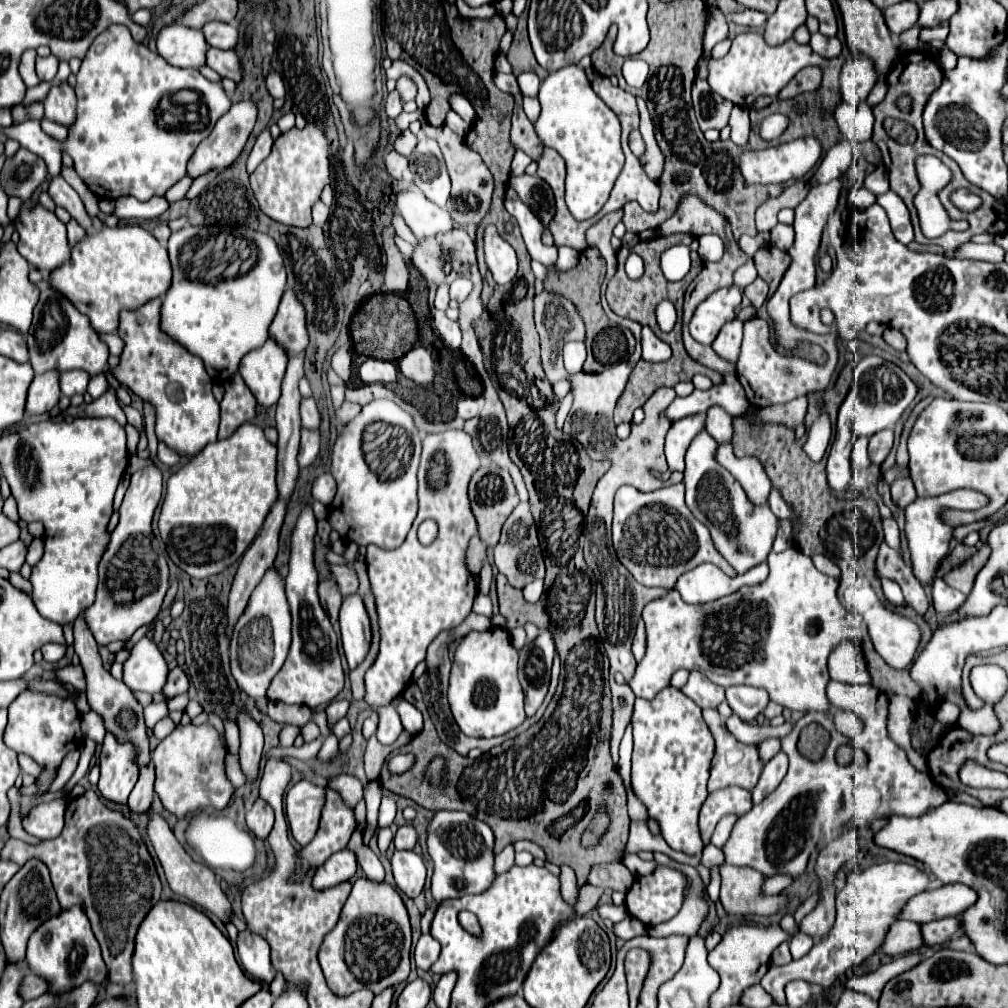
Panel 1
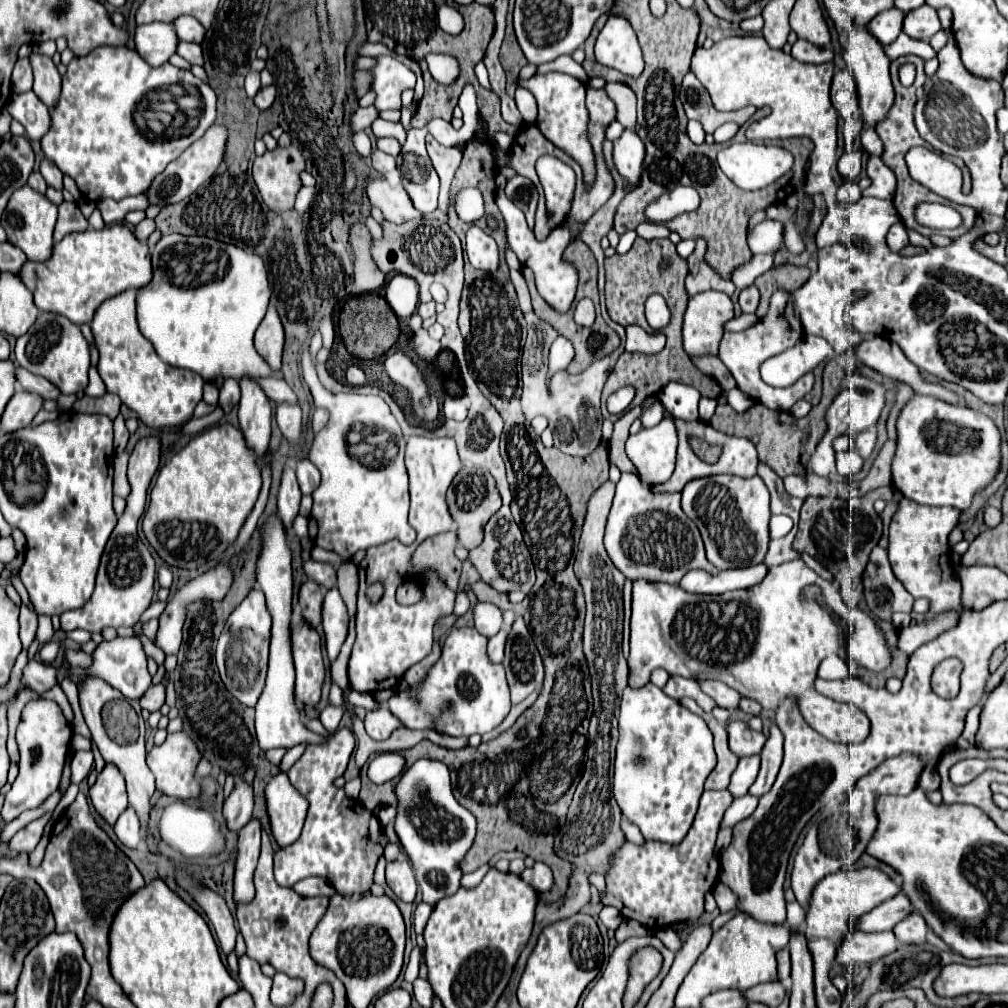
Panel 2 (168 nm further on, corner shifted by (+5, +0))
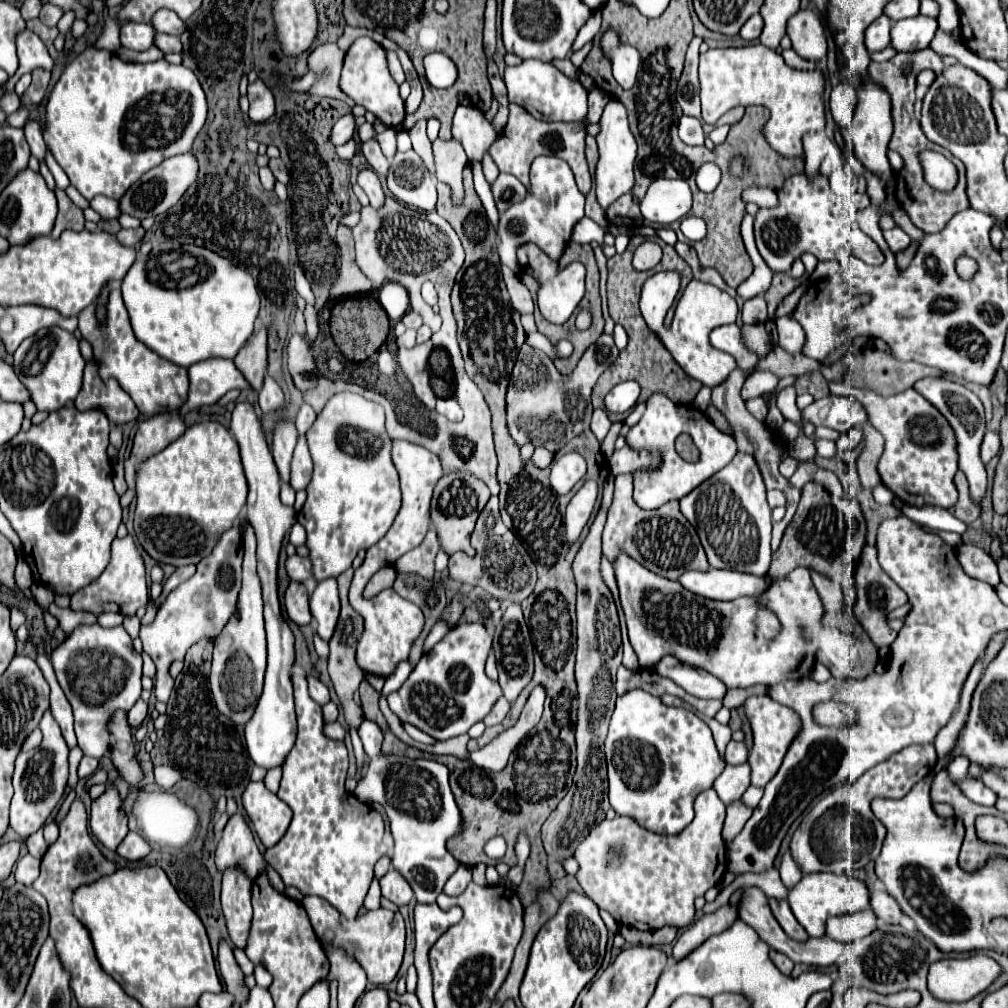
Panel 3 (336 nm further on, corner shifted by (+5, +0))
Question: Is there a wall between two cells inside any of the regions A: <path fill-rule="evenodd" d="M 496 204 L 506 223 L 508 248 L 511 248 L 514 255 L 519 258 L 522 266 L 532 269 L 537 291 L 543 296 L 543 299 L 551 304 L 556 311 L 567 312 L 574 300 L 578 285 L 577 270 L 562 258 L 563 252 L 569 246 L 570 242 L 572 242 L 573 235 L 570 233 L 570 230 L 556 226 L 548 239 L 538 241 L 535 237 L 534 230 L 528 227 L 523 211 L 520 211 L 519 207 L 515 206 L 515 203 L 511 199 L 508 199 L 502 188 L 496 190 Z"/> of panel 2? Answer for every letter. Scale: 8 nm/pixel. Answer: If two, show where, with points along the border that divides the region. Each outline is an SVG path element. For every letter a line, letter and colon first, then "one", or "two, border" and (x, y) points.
A: one

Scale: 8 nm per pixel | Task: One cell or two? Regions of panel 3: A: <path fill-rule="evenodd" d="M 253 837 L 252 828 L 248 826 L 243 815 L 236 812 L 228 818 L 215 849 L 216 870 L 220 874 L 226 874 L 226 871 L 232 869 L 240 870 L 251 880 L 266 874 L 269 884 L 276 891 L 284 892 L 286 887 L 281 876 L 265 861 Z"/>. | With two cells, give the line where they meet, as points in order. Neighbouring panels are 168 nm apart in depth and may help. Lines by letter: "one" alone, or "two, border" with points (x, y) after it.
A: one

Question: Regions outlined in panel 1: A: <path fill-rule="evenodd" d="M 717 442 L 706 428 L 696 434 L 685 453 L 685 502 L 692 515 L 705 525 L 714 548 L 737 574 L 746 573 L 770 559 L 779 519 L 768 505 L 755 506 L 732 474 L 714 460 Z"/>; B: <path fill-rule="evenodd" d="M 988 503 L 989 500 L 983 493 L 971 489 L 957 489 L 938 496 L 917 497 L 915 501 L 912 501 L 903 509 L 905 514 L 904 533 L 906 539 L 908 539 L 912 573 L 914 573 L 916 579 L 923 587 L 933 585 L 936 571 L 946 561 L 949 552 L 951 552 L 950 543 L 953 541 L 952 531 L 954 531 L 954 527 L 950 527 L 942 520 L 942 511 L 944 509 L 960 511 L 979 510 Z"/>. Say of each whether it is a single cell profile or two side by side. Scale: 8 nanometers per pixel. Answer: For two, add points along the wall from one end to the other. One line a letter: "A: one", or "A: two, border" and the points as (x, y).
A: one
B: one

